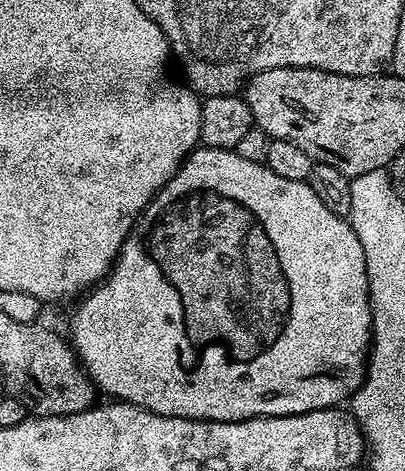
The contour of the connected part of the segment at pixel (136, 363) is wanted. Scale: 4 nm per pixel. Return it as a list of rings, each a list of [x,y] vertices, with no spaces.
[[[203,145],[197,146],[195,151],[189,153],[187,159],[181,163],[180,168],[174,173],[174,177],[164,186],[159,193],[146,205],[146,209],[136,219],[132,226],[132,232],[124,238],[120,247],[120,256],[112,264],[111,271],[104,276],[102,282],[95,289],[89,290],[79,300],[76,312],[72,315],[72,335],[70,342],[84,368],[88,372],[88,378],[96,384],[101,392],[104,391],[113,400],[121,403],[133,403],[135,407],[144,407],[147,411],[153,411],[159,415],[170,417],[182,417],[183,419],[208,419],[212,423],[237,423],[243,419],[254,419],[262,415],[297,415],[298,413],[310,413],[321,411],[327,407],[339,408],[343,401],[351,400],[352,394],[364,383],[364,373],[369,357],[372,341],[372,302],[368,292],[368,274],[366,273],[366,253],[362,253],[362,241],[358,241],[358,233],[354,233],[351,222],[343,215],[330,213],[322,200],[310,189],[307,181],[286,181],[286,177],[278,177],[263,163],[245,161],[238,157],[235,149],[223,151]]]

